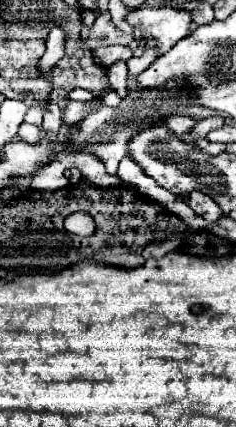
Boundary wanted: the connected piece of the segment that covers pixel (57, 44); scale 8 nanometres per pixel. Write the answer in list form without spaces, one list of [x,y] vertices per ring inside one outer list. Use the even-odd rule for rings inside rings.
[[[53,23],[51,29],[49,29],[49,35],[47,35],[47,51],[43,53],[43,57],[39,59],[39,65],[37,65],[37,71],[39,71],[39,79],[47,79],[49,71],[63,59],[65,55],[65,29],[63,25],[59,23]]]

